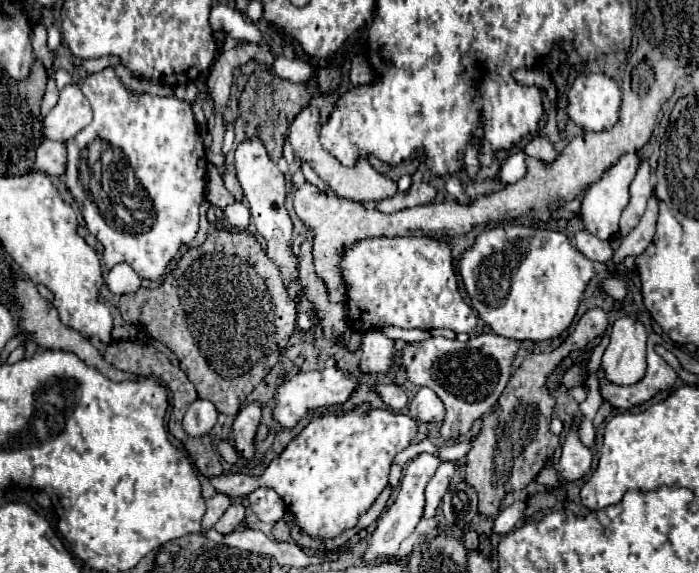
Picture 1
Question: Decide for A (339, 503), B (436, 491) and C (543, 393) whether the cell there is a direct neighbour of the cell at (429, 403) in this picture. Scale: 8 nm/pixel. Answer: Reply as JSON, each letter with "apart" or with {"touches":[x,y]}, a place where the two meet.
{"A":{"touches":[412,417]},"B":"apart","C":"apart"}

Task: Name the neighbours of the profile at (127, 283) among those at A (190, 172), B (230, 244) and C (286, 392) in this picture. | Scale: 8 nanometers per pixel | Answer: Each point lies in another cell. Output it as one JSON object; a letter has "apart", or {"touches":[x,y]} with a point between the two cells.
{"A":{"touches":[129,265]},"B":{"touches":[131,292]},"C":"apart"}

